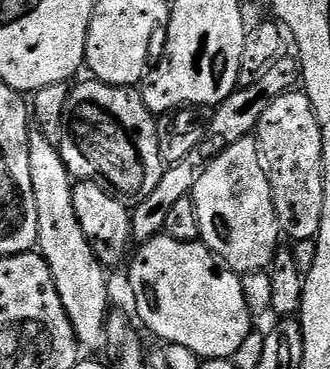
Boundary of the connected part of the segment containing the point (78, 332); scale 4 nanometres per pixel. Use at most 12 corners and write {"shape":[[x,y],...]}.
{"shape":[[29,135],[37,250],[83,350],[110,289],[75,215],[57,146]]}

